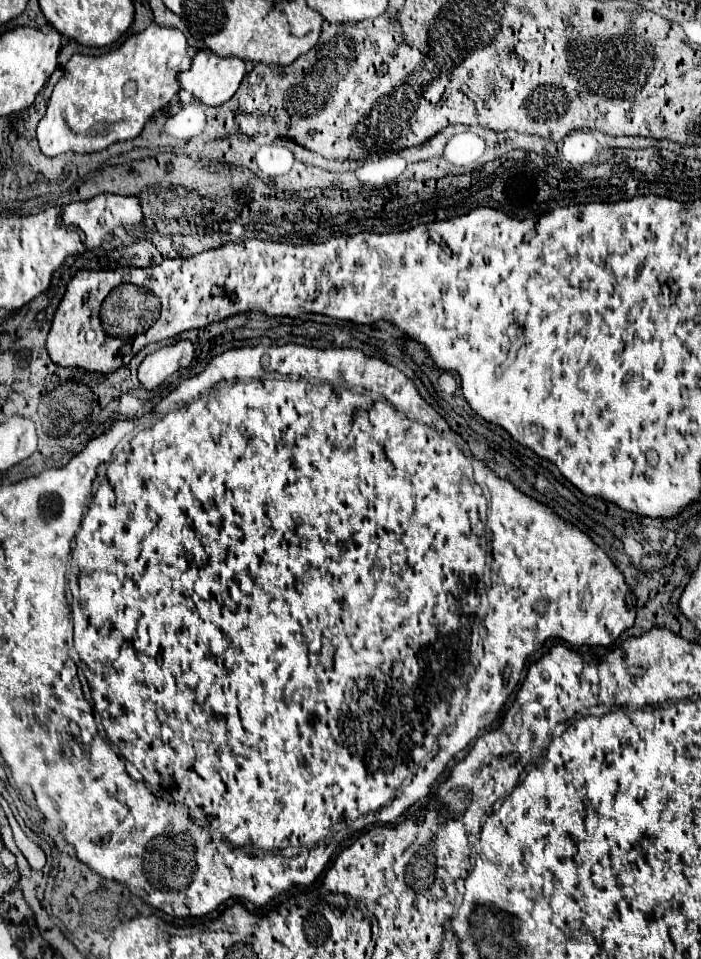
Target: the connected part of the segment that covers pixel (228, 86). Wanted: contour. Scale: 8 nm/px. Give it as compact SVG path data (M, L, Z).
M203 49L193 57L191 69L179 75L179 85L201 103L219 107L237 93L245 75L245 61L237 57L221 59L209 49Z

